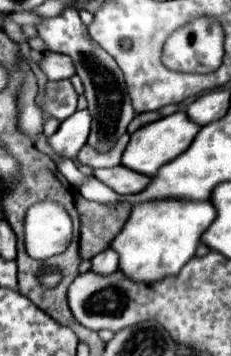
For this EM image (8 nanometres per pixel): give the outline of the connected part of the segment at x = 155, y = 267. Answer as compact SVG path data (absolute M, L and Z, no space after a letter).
M154 200L132 208L124 228L112 240L112 250L118 254L118 272L132 282L154 284L168 276L176 276L182 266L194 256L202 232L214 220L214 206L210 200Z

